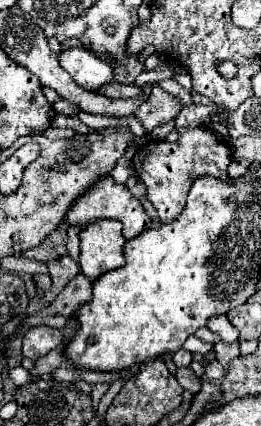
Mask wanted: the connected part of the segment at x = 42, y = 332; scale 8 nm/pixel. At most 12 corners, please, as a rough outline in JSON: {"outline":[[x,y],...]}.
{"outline":[[34,326],[24,334],[22,354],[46,356],[62,344],[62,332]]}

